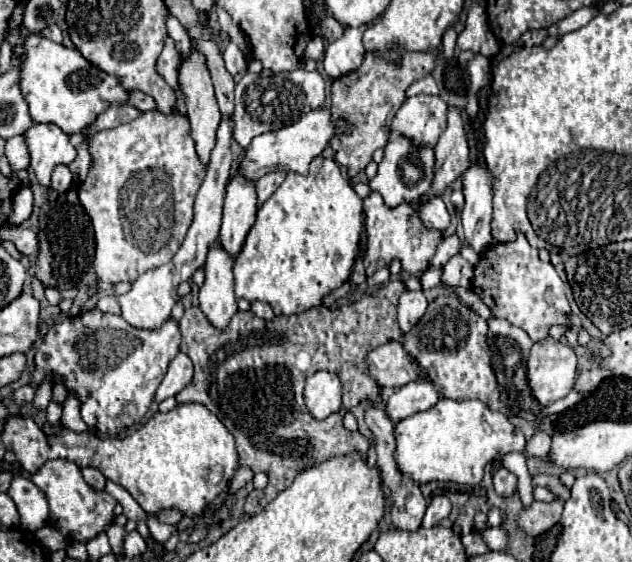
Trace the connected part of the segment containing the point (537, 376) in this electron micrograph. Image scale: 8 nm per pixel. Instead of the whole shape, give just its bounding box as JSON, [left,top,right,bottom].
[528,338,576,404]

